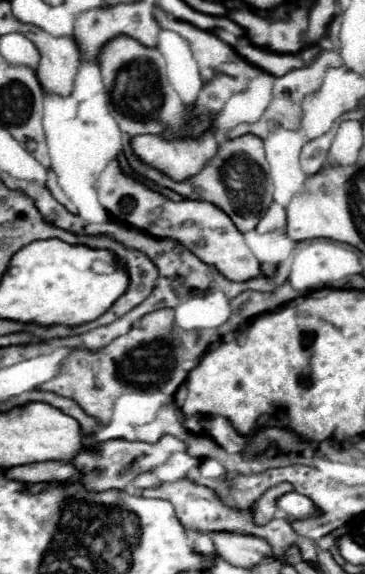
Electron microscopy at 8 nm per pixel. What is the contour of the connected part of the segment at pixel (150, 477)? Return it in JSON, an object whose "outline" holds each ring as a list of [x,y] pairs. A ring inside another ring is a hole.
{"outline":[[[145,472],[145,474],[141,474],[141,476],[135,478],[135,484],[137,484],[139,488],[153,488],[153,486],[159,486],[161,482],[157,480],[155,472]]]}

